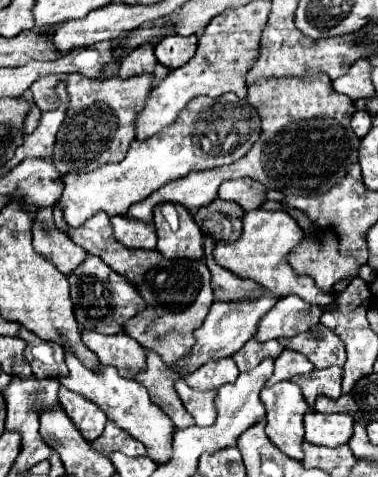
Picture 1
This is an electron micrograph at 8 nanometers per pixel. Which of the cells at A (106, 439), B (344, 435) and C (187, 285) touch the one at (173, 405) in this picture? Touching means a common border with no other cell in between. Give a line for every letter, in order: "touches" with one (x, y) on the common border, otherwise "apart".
A: apart
B: apart
C: touches (159, 356)

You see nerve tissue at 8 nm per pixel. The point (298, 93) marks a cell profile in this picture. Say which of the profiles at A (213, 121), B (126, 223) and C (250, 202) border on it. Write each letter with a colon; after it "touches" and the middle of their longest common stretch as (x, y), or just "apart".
A: touches (212, 167)
B: touches (138, 219)
C: touches (241, 177)

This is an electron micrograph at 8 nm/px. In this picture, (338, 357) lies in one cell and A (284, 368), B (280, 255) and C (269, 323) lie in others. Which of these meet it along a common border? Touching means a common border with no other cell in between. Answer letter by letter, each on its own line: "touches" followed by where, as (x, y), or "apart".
A: touches (301, 354)
B: apart
C: touches (299, 332)

